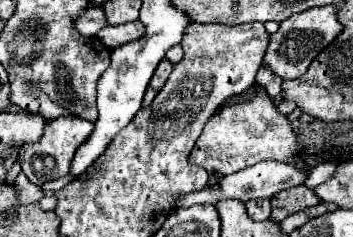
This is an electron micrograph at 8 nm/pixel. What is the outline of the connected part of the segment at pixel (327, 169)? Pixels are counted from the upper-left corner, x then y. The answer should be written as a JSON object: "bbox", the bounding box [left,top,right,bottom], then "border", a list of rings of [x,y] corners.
{"bbox":[303,163,335,189],"border":[[[321,163],[321,165],[315,165],[313,169],[309,169],[309,177],[303,183],[313,189],[317,183],[327,181],[333,173],[335,173],[335,165],[333,163]]]}

